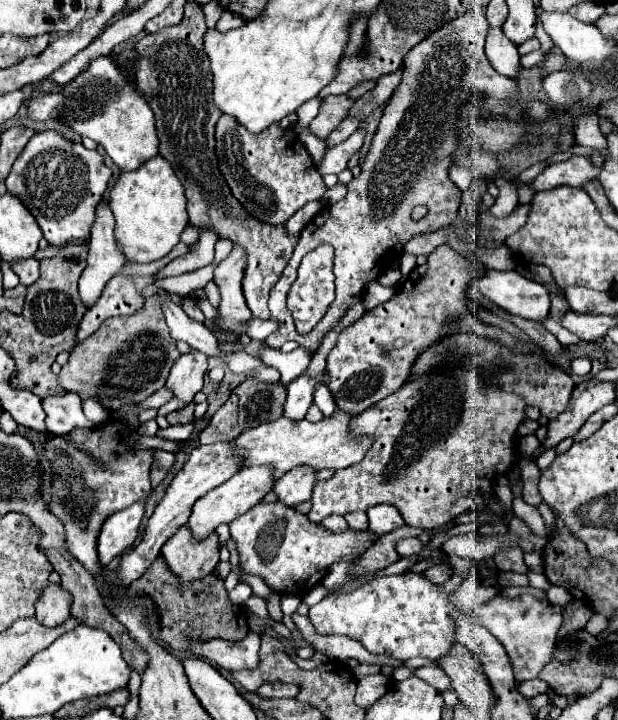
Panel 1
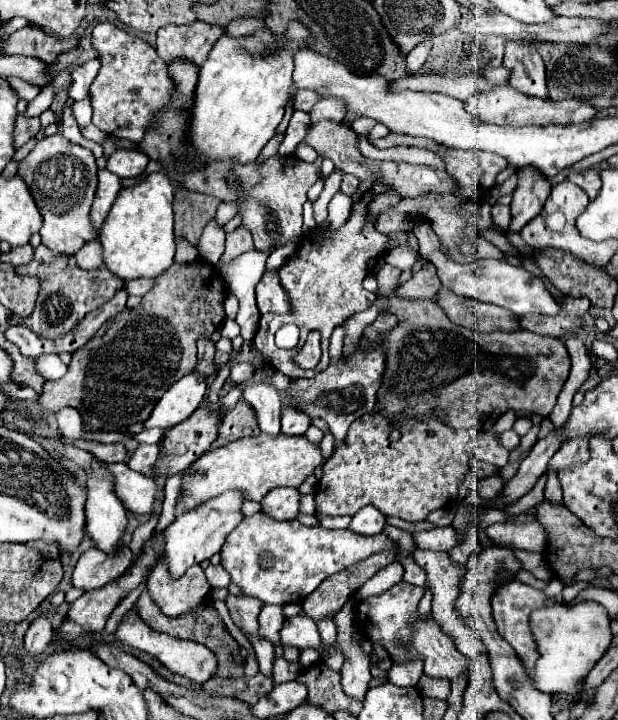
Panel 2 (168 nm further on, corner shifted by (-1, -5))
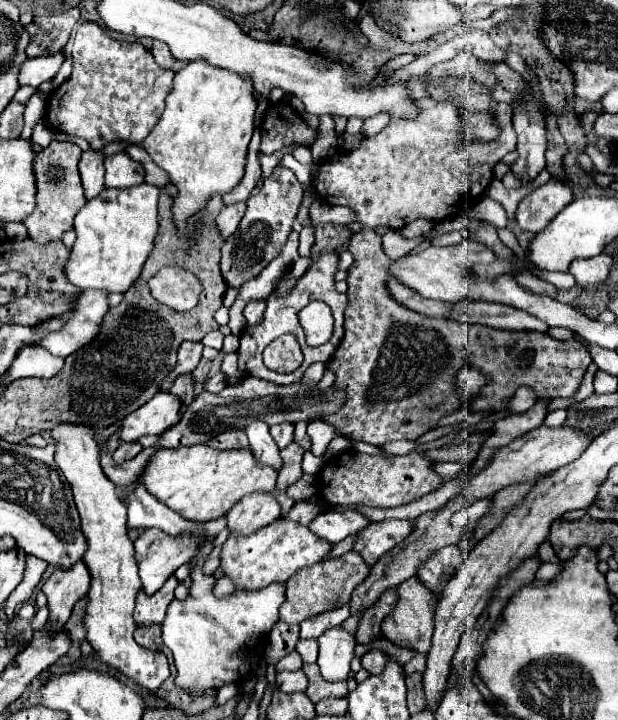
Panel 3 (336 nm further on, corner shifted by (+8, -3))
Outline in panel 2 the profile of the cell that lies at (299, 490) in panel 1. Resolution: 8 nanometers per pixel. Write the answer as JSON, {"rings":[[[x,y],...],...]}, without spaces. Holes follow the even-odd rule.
{"rings":[[[274,488],[262,500],[262,512],[276,520],[294,520],[300,508],[298,488]]]}

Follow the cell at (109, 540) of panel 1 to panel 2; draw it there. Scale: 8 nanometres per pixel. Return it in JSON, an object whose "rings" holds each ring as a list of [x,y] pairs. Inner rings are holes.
{"rings":[[[120,544],[114,554],[106,554],[92,546],[80,556],[72,574],[72,584],[84,590],[106,586],[110,580],[124,574],[130,562],[132,562],[132,550],[126,544]]]}

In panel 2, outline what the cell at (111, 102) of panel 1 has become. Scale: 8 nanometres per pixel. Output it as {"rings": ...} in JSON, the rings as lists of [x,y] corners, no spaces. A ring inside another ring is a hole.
{"rings":[[[116,150],[108,158],[108,170],[120,178],[138,178],[146,172],[150,158],[140,150]]]}

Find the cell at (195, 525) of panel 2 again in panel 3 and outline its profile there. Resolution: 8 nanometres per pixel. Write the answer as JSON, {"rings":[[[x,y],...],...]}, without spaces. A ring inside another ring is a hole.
{"rings":[[[151,528],[151,530],[145,530],[137,540],[135,540],[135,560],[137,560],[137,566],[139,566],[139,576],[141,576],[141,590],[147,594],[147,596],[153,596],[169,576],[173,576],[173,572],[187,564],[193,556],[193,552],[199,548],[199,542],[201,542],[201,536],[199,534],[193,534],[193,536],[183,536],[183,538],[177,538],[173,540],[171,536],[165,536],[165,532],[157,532],[157,528]]]}

